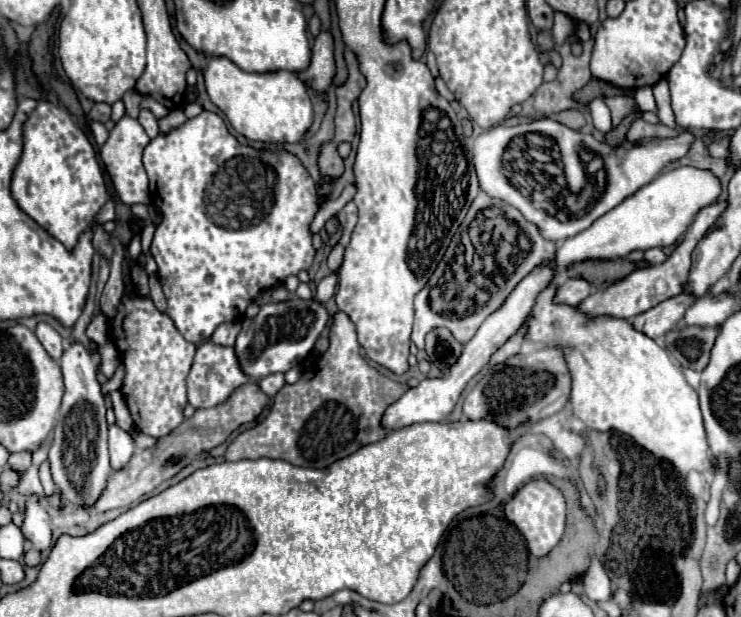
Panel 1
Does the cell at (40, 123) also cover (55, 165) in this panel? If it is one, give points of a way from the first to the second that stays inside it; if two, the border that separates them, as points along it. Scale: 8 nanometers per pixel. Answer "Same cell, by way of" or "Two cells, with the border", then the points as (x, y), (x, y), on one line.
Same cell, by way of (42, 144)

